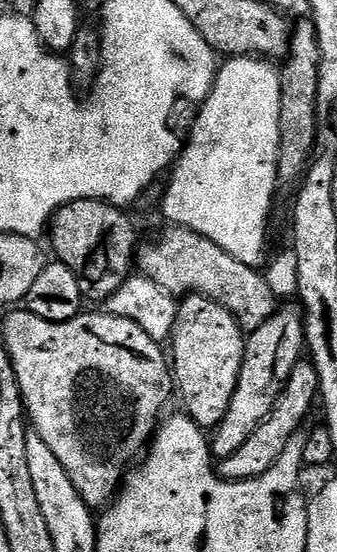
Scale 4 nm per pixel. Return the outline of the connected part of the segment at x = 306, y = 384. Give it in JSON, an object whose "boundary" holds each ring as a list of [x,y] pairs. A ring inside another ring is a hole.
{"boundary":[[[303,357],[292,369],[286,382],[286,388],[276,401],[270,416],[259,425],[256,433],[252,433],[252,437],[248,437],[248,441],[244,441],[244,446],[241,449],[236,449],[236,453],[232,453],[232,457],[221,460],[217,464],[218,474],[235,483],[245,479],[255,479],[268,473],[268,469],[272,469],[272,465],[276,465],[276,461],[280,461],[284,449],[288,449],[288,441],[292,441],[292,433],[303,430],[304,424],[302,422],[309,417],[310,410],[313,409],[314,403],[316,407],[319,399],[318,374],[313,362],[309,358]]]}

